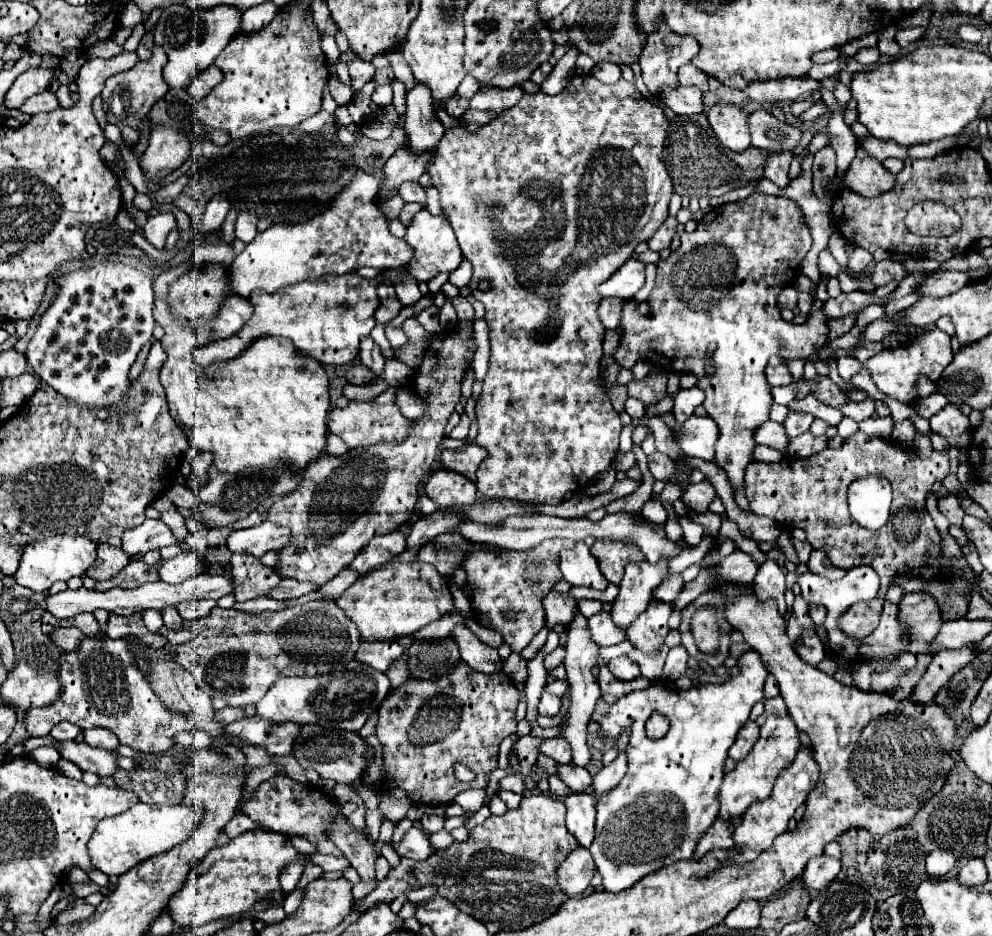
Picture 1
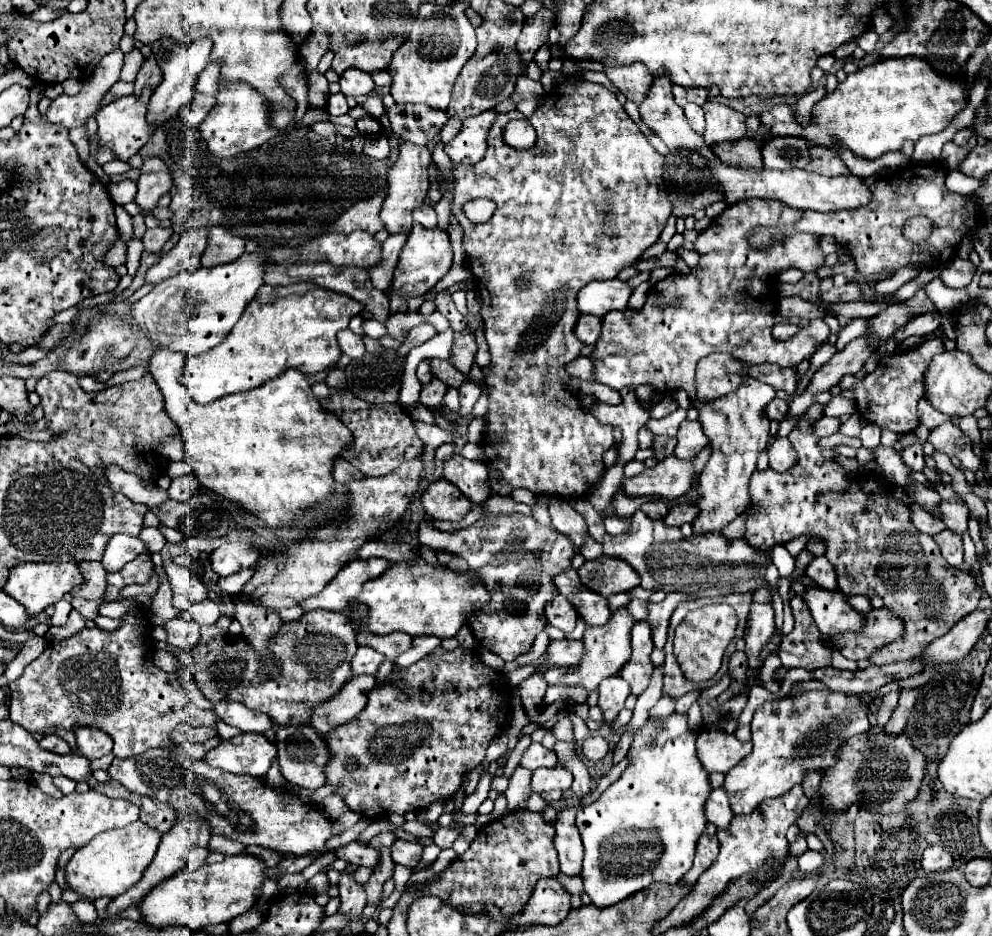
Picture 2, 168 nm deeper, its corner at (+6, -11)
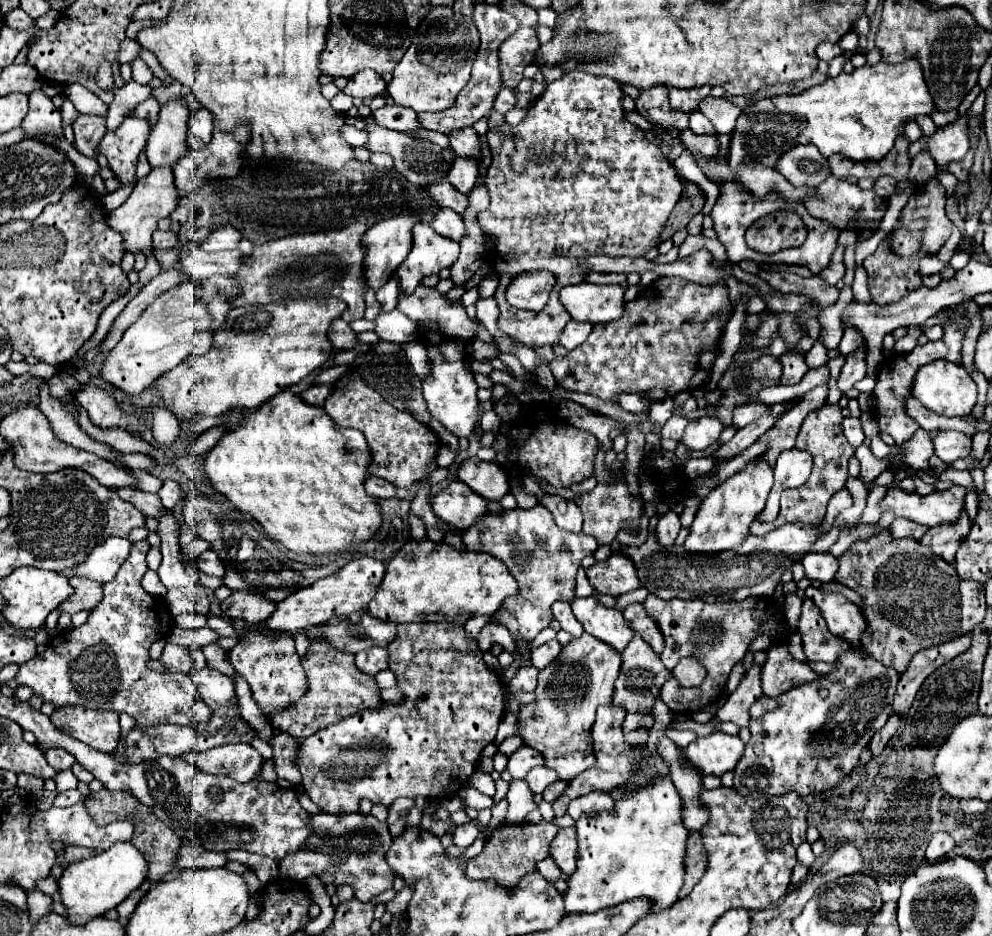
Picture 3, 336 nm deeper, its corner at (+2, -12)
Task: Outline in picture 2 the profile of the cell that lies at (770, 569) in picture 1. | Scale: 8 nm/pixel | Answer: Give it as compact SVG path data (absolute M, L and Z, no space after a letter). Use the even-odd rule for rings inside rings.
M752 601L750 605L750 613L748 613L748 627L746 627L746 635L744 635L744 643L746 643L746 655L748 655L748 665L752 669L760 669L760 649L764 647L764 643L772 637L772 633L776 631L776 623L774 623L774 607L772 601Z

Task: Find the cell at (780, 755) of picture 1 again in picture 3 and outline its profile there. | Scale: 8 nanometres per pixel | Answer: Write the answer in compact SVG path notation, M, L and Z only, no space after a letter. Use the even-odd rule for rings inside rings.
M848 648L844 652L838 654L836 658L836 670L834 672L828 672L828 674L822 674L818 680L812 680L812 682L806 682L806 684L800 684L800 686L794 686L786 692L782 692L778 698L766 698L762 696L752 708L750 708L750 732L752 732L752 738L750 742L746 744L746 750L744 750L744 756L742 760L738 762L736 766L736 776L734 776L734 788L742 794L742 796L780 796L780 794L788 794L788 792L796 792L798 796L808 796L808 794L820 794L820 792L826 792L830 788L834 788L846 774L850 774L854 770L854 766L858 764L860 760L860 752L862 748L870 742L870 738L886 724L886 720L890 718L890 712L892 712L892 706L890 702L894 700L894 694L896 694L896 686L898 686L898 680L900 680L900 674L892 668L892 666L884 666L880 662L876 662L872 656L868 656L864 650L860 648Z

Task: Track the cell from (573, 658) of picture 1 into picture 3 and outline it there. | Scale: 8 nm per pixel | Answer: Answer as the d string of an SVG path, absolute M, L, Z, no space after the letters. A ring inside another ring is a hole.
M590 792L586 796L580 796L580 798L574 798L568 806L568 814L578 820L582 814L592 814L592 812L612 812L614 808L614 800L612 796L604 794L604 792Z

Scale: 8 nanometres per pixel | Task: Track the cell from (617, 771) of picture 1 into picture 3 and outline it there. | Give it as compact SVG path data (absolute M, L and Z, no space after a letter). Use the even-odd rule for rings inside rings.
M668 729L666 735L670 738L677 746L686 748L691 742L697 739L694 732L688 730L677 730Z

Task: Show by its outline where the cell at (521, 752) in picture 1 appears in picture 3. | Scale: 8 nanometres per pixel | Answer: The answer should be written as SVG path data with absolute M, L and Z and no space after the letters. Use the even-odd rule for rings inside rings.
M476 770L474 774L472 774L472 778L468 780L468 784L472 786L472 788L476 788L476 790L480 790L482 794L486 794L486 796L494 796L494 780L492 780L492 776L488 774L488 772L482 772L482 770Z

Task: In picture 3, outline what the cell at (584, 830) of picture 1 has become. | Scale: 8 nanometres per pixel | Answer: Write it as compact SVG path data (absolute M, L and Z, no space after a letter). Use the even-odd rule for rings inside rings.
M574 826L572 828L560 828L560 832L556 834L556 838L550 844L550 858L556 862L556 866L570 876L574 872L574 858L576 858L576 834L574 834Z

